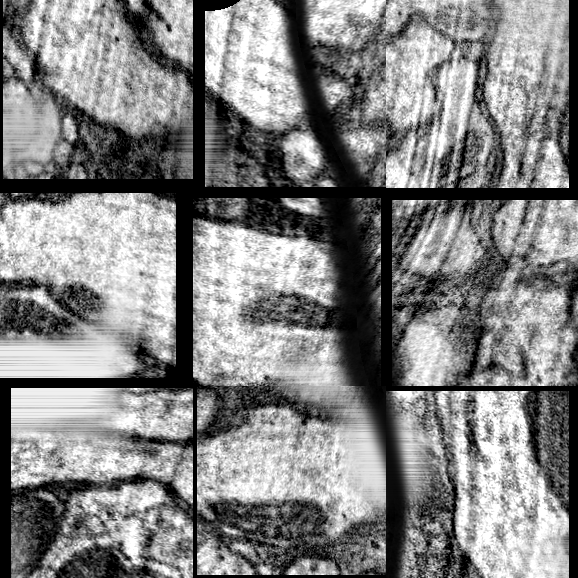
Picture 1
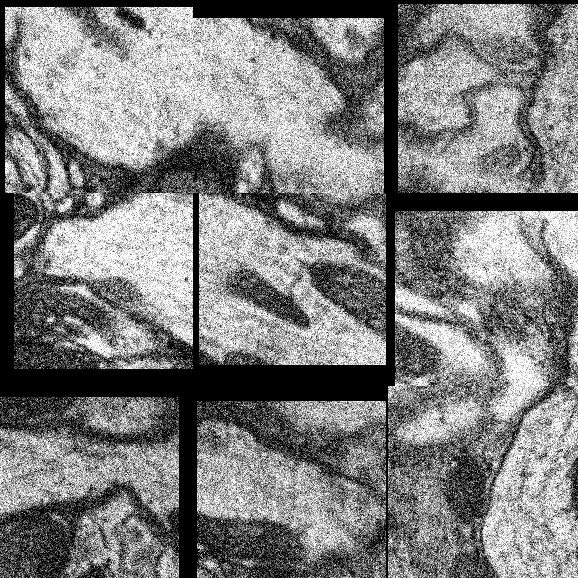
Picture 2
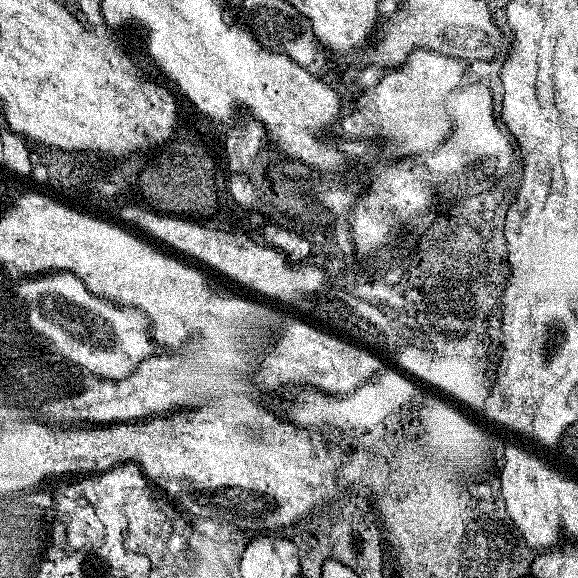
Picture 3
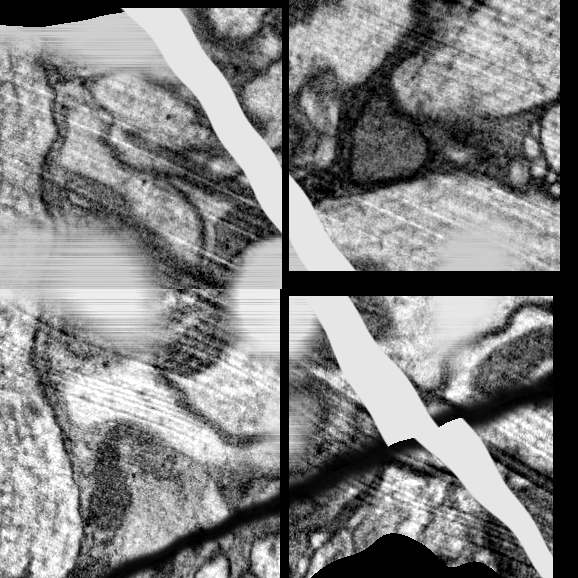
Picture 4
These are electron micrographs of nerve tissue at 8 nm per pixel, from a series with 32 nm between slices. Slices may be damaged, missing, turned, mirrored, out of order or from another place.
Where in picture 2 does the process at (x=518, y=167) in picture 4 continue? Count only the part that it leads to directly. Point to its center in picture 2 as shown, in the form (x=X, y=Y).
(x=96, y=200)

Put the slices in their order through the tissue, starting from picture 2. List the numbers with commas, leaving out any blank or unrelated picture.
2, 1, 3, 4

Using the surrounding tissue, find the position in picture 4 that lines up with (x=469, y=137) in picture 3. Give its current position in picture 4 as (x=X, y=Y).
(x=89, y=152)

